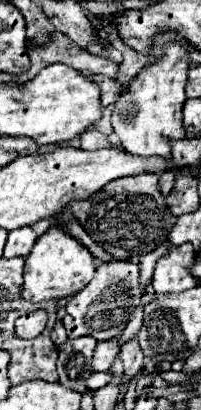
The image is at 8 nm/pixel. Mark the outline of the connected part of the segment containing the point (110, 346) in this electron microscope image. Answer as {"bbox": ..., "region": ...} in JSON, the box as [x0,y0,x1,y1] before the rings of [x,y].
{"bbox":[91,338,119,372],"region":[[[111,338],[111,340],[105,340],[105,342],[97,342],[91,370],[93,372],[111,370],[111,366],[113,366],[117,356],[119,356],[119,340],[117,338]]]}

